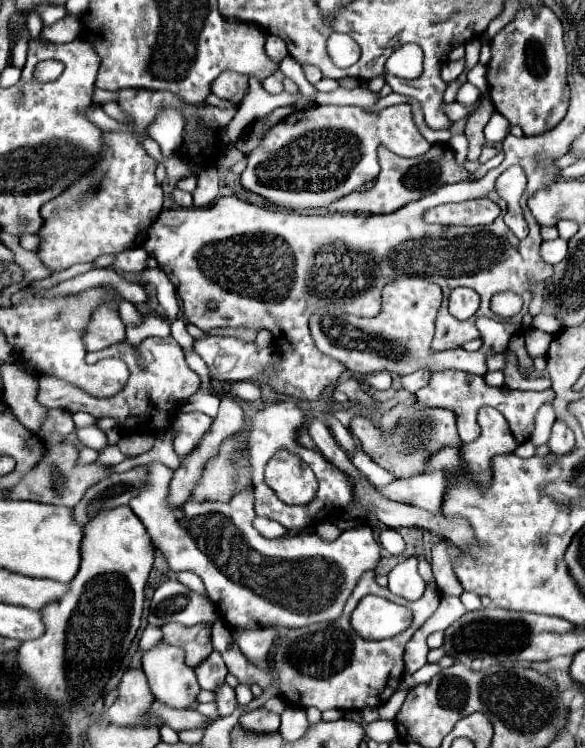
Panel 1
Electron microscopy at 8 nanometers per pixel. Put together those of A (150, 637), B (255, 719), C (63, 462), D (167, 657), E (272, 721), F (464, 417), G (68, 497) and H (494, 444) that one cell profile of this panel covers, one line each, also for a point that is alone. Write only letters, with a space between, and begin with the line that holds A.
A
B E
C G
D
F
H

